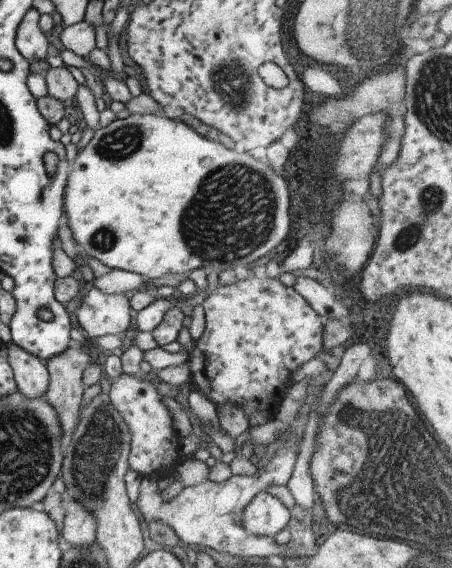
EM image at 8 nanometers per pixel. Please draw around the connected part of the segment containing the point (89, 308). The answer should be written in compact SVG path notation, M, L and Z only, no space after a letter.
M91 287L72 318L84 337L115 335L121 338L129 326L129 303L123 294L103 294Z

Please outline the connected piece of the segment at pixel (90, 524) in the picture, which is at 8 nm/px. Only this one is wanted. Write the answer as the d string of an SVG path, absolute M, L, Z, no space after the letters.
M67 502L61 524L60 538L65 540L70 548L87 548L93 544L97 524L93 514L87 512L81 502Z

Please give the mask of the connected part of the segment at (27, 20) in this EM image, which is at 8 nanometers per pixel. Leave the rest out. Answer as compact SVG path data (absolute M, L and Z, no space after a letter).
M31 6L25 14L19 26L17 32L15 32L15 50L27 60L27 62L39 62L39 60L45 60L47 56L47 38L45 38L44 32L39 28L37 10Z

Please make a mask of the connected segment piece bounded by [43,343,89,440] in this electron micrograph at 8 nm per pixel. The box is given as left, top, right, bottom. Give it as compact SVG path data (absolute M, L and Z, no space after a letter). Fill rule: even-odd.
M73 343L65 352L45 362L49 384L43 394L43 400L55 410L61 438L65 440L78 421L81 394L86 388L81 376L89 357Z

